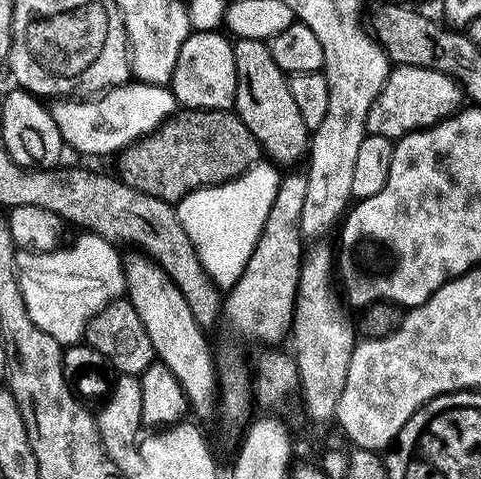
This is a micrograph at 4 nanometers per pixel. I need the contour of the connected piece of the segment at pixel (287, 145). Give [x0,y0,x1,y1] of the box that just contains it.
[233,40,312,170]

